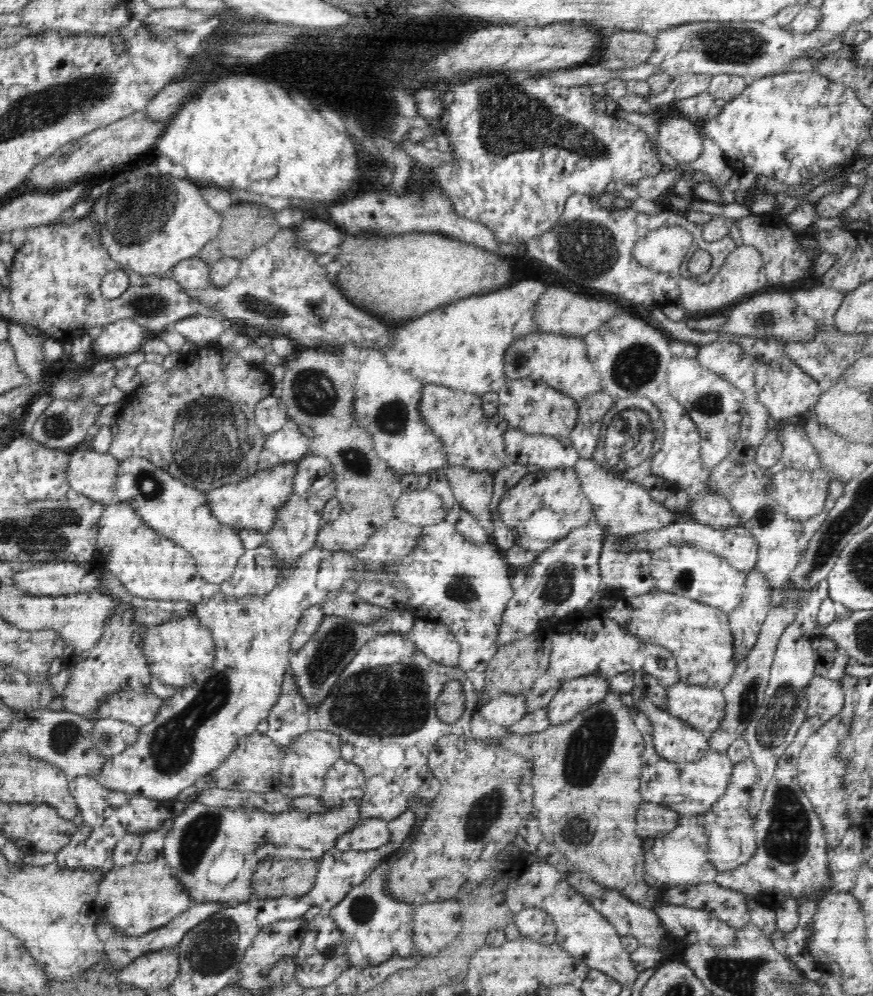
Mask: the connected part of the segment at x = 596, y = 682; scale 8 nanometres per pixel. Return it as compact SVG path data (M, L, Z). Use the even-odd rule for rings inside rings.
M594 674L564 682L545 707L550 724L558 726L572 720L592 705L602 702L608 692L608 679Z

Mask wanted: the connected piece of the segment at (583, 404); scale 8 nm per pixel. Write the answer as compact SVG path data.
M604 390L586 395L579 403L578 421L569 438L580 458L593 459L606 424L604 416L612 414L614 406L615 399Z

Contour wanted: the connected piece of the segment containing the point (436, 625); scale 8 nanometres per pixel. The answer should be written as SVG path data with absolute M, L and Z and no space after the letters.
M416 618L408 638L437 663L444 666L458 665L460 644L444 623Z

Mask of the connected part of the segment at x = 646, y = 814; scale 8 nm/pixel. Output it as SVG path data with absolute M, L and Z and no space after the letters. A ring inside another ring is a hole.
M644 800L638 804L638 810L636 810L637 835L643 840L664 837L676 828L678 818L680 818L680 814L676 811Z

